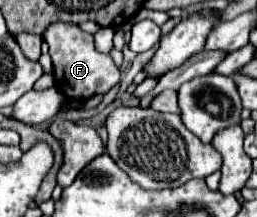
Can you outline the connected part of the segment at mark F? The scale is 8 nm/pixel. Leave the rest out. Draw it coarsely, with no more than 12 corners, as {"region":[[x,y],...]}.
{"region":[[72,23],[44,31],[70,99],[108,93],[120,69]]}

